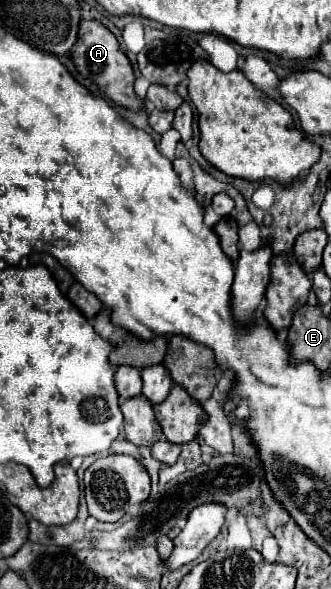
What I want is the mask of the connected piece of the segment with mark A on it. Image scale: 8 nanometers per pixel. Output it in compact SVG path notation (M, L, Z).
M81 20L77 42L71 48L71 58L75 62L77 72L81 76L93 80L99 86L99 90L107 98L111 98L117 106L139 110L145 104L133 90L135 74L133 74L133 68L129 64L129 58L121 52L117 38L101 22L97 22L97 20Z

